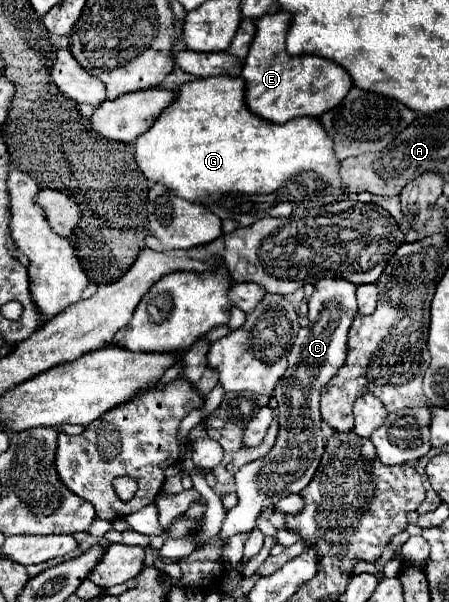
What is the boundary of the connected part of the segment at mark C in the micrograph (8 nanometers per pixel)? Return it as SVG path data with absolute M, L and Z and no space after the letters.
M321 278L315 284L315 292L309 298L309 328L299 330L293 350L289 354L289 366L285 370L285 384L275 388L273 398L277 400L277 420L279 434L273 448L259 460L241 466L235 472L237 496L239 502L231 510L227 510L219 540L227 540L239 532L251 532L255 528L255 520L265 506L279 502L289 494L301 492L309 478L313 478L321 454L323 454L323 436L321 436L321 412L319 398L321 388L337 374L337 370L345 364L347 358L347 332L357 314L355 302L355 284L349 280L337 278Z

